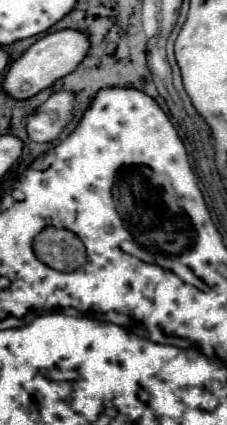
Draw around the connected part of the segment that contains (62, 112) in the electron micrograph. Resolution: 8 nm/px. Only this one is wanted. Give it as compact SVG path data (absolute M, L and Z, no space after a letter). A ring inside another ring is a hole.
M58 91L48 97L30 117L26 123L28 139L34 143L48 143L54 141L62 129L68 125L74 107L74 93Z

